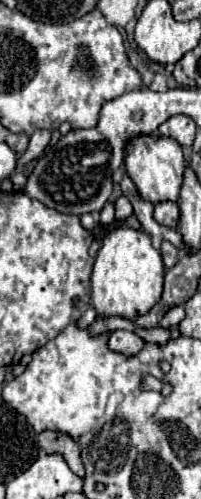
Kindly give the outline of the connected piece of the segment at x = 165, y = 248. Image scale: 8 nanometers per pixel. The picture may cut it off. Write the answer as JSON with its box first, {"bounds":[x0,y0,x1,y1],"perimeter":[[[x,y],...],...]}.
{"bounds":[160,240,180,268],"perimeter":[[[168,240],[162,242],[160,252],[162,252],[162,260],[164,260],[164,266],[166,268],[172,268],[178,262],[178,258],[180,258],[180,250],[174,244],[170,244]]]}

